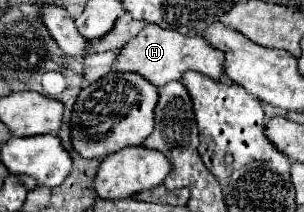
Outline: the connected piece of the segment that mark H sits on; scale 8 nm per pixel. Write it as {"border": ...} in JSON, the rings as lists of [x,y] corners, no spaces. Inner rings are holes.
{"border":[[[145,24],[145,28],[119,50],[113,62],[113,72],[139,74],[157,88],[171,80],[181,80],[183,72],[187,70],[221,80],[225,78],[223,76],[223,54],[211,48],[201,36],[183,36],[179,32],[165,32],[157,24]]]}

